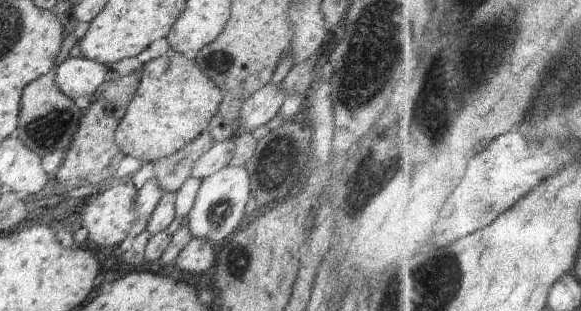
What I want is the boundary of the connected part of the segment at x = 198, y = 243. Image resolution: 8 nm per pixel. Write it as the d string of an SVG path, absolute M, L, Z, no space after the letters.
M192 238L178 254L174 265L183 273L201 275L213 269L216 251L208 239L203 242L201 239Z

